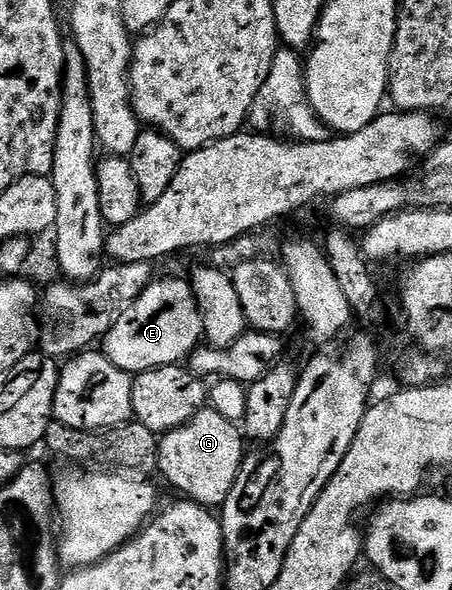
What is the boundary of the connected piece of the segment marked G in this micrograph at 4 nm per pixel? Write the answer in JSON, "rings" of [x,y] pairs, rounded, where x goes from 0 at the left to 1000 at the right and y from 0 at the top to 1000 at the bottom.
{"rings":[[[465,686],[451,688],[447,697],[436,698],[418,714],[409,714],[392,727],[358,732],[352,744],[352,781],[347,786],[350,803],[361,803],[361,812],[378,825],[398,832],[398,841],[412,842],[425,853],[460,863],[491,861],[502,846],[507,829],[524,815],[529,790],[542,776],[542,739],[518,715],[502,712],[489,700],[473,695]]]}

